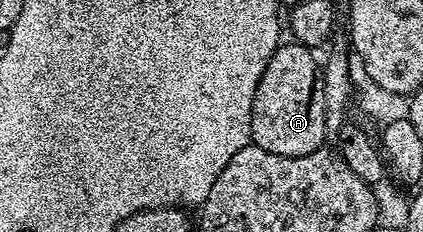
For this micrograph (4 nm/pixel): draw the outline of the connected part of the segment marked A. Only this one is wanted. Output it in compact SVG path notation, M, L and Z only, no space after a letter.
M282 43L277 46L275 55L271 55L271 59L259 79L259 87L255 91L255 103L251 111L251 141L252 144L263 147L263 151L271 151L275 155L298 157L316 153L324 146L321 144L327 140L325 100L323 99L319 61L317 65L313 56L315 56L314 50L296 43Z

